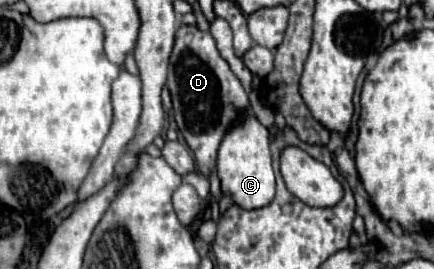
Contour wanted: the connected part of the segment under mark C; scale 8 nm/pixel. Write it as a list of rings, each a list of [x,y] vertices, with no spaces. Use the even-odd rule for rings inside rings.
[[[246,115],[242,123],[234,125],[220,149],[218,149],[218,179],[222,183],[222,195],[228,195],[238,207],[242,209],[260,209],[274,199],[274,171],[272,171],[272,157],[270,157],[270,143],[268,143],[268,129],[258,123],[254,115]]]

